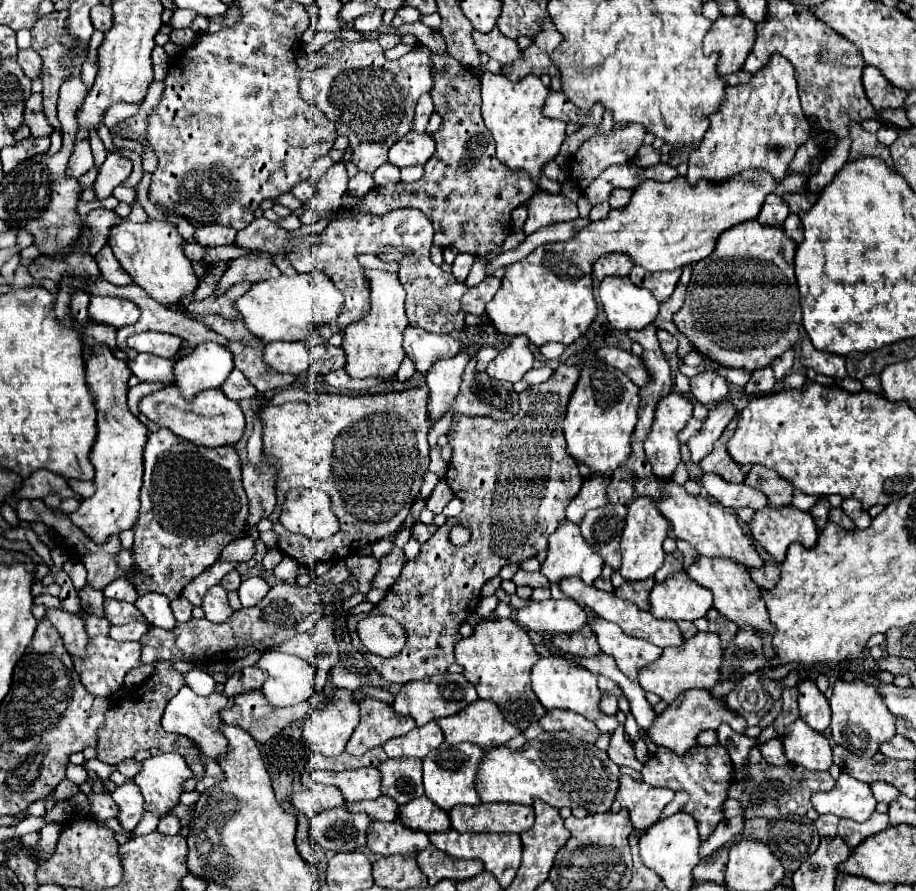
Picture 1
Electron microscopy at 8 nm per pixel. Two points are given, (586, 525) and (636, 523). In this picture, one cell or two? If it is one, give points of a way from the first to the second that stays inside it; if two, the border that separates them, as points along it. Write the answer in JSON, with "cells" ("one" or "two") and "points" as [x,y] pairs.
{"cells":"two","points":[[618,571],[622,564],[622,556],[620,553],[620,541],[626,524],[628,505]]}

